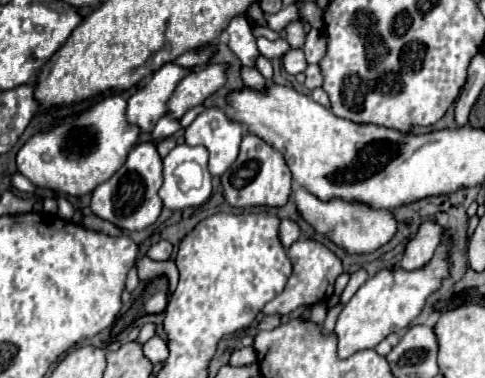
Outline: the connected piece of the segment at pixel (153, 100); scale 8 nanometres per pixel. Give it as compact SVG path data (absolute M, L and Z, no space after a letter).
M165 64L163 68L159 68L151 82L143 88L143 90L137 90L129 102L127 102L127 122L133 124L133 126L139 126L141 132L151 132L153 130L153 124L157 124L157 120L165 114L165 108L167 108L167 100L171 98L175 86L183 80L183 76L189 74L189 68L183 68L183 66L177 66L177 64Z

